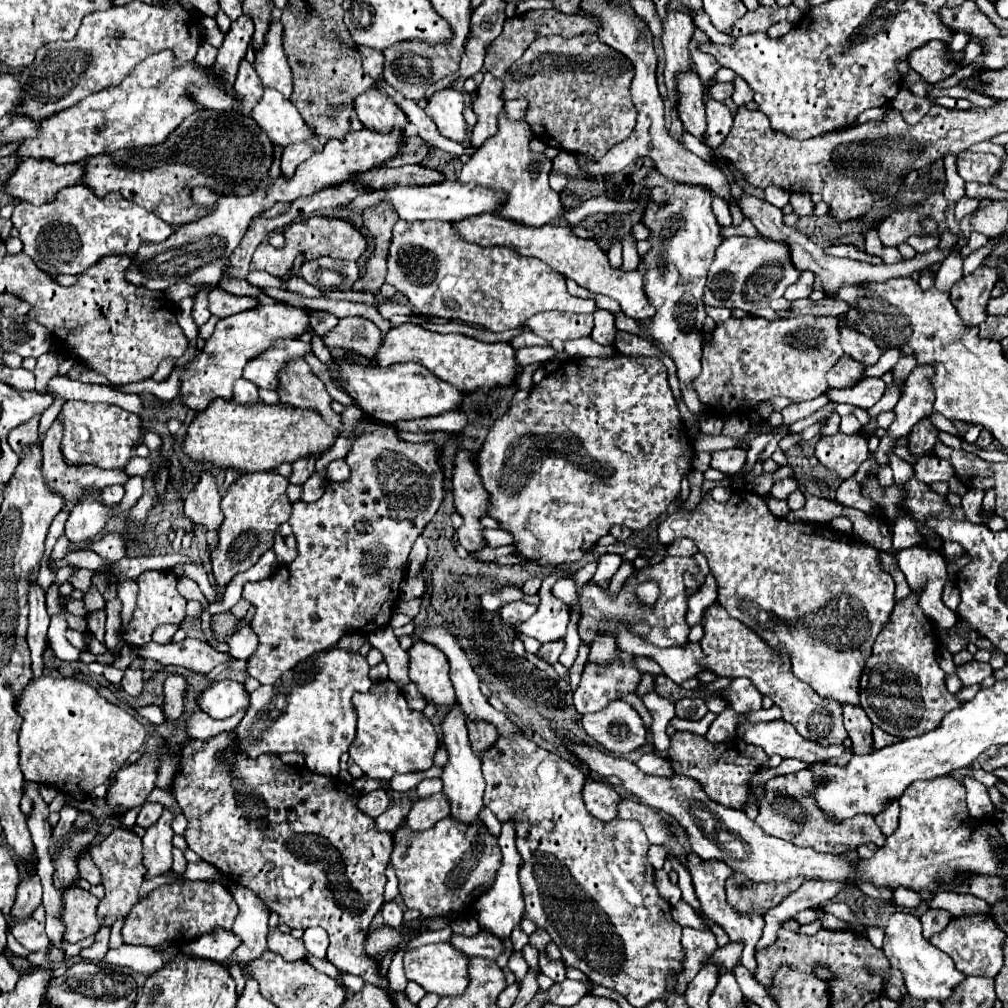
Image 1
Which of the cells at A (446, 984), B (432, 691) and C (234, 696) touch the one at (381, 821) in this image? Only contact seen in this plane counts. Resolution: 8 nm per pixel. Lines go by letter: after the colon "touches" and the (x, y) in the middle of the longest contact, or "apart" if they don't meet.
A: apart
B: apart
C: apart

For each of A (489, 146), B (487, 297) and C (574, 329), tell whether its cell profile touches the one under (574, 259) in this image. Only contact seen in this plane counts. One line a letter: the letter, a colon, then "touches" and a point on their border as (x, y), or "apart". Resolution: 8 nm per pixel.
A: touches (518, 222)
B: touches (509, 248)
C: apart

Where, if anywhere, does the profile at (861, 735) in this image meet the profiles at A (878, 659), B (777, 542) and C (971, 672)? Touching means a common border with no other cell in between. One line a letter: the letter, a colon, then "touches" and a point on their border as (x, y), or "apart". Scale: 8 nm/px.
A: touches (867, 715)
B: touches (851, 705)
C: apart

